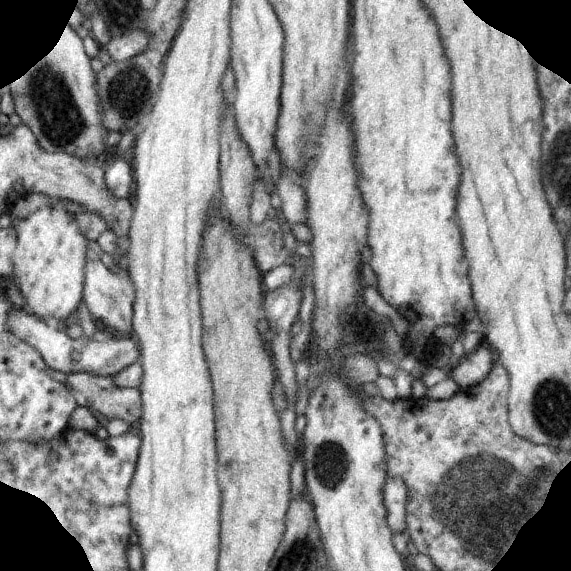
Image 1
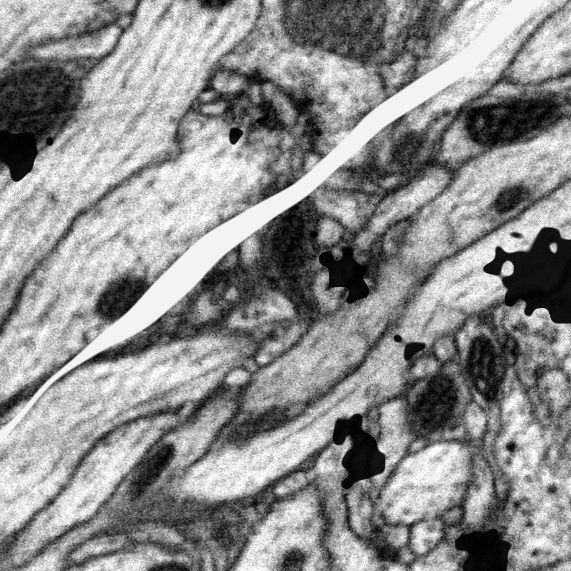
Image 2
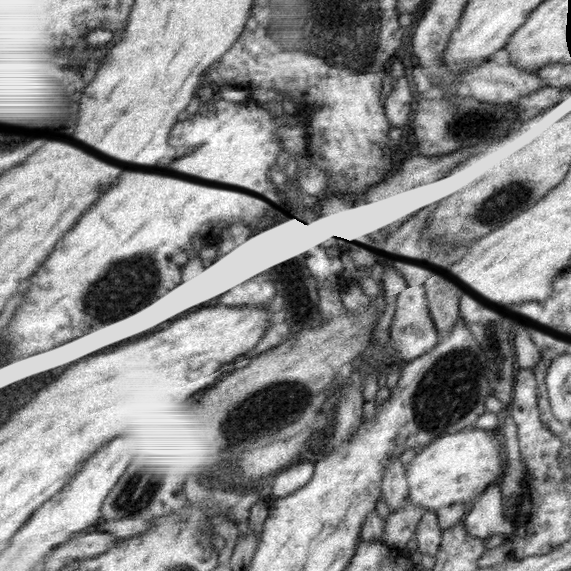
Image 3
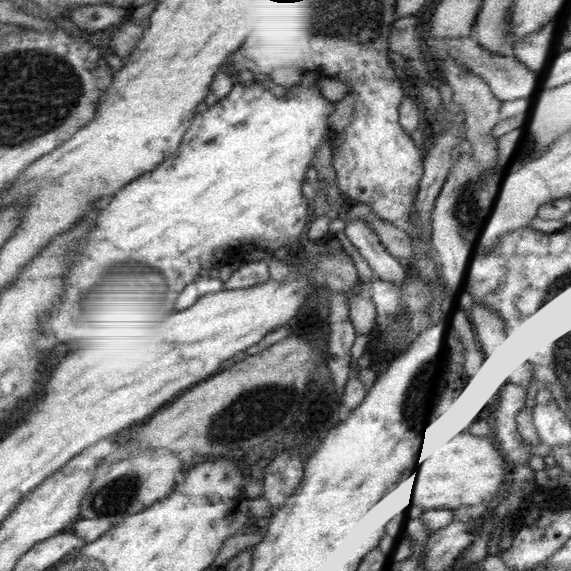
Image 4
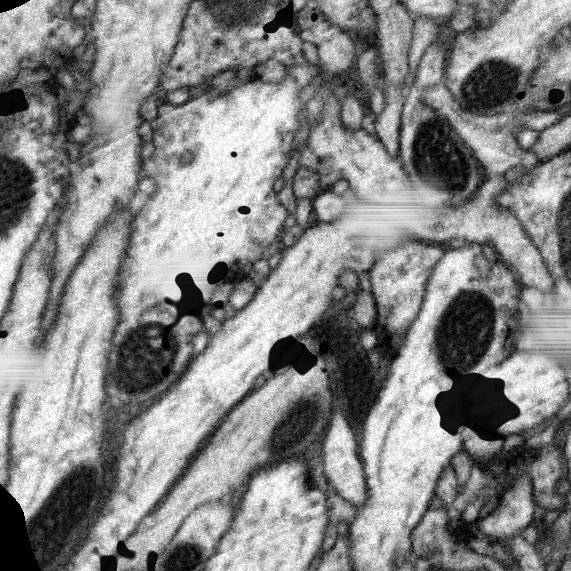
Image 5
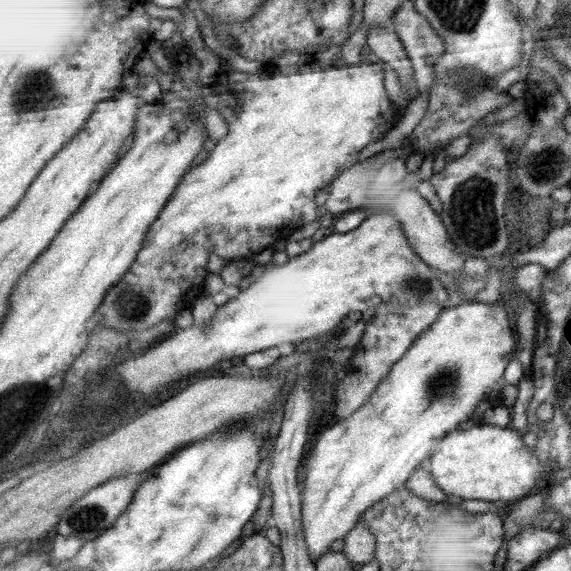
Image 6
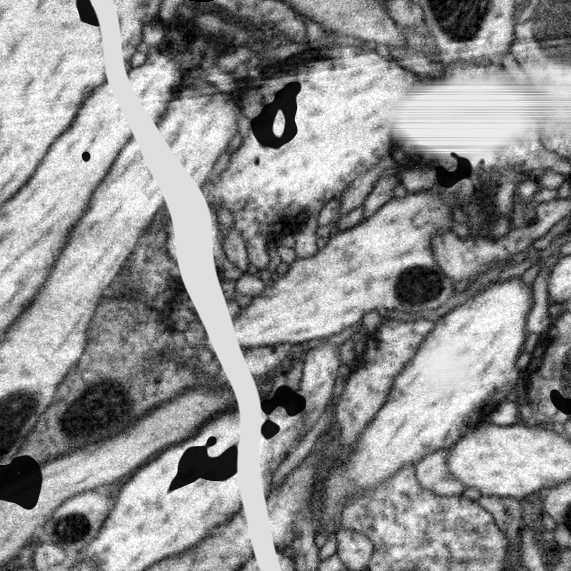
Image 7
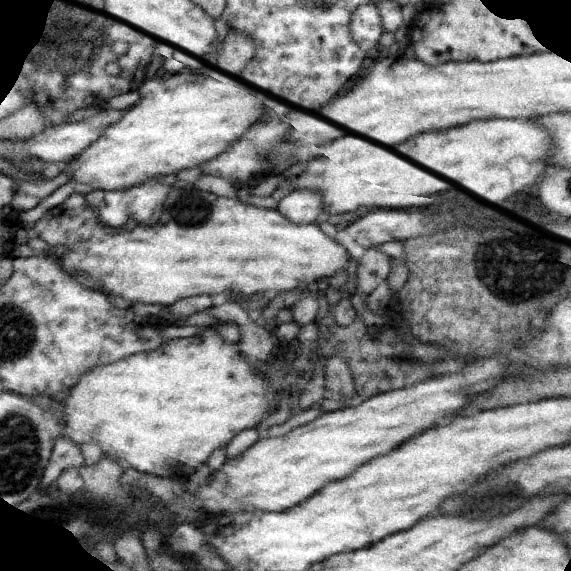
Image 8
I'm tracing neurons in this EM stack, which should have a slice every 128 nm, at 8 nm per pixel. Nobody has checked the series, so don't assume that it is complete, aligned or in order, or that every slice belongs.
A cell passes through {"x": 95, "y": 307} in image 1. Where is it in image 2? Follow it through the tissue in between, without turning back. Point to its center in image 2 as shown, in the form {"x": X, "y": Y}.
{"x": 395, "y": 436}

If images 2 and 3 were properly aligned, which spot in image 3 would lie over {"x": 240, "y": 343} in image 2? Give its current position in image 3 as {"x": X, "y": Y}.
{"x": 226, "y": 332}

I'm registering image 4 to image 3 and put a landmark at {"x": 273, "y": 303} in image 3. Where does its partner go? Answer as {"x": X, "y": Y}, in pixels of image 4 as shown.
{"x": 274, "y": 291}

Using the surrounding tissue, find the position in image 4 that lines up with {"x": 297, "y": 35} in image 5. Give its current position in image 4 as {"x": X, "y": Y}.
{"x": 376, "y": 43}

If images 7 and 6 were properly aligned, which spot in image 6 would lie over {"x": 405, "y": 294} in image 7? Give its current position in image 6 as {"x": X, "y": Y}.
{"x": 399, "y": 296}

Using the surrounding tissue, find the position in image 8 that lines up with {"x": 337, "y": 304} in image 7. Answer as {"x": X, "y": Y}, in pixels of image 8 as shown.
{"x": 268, "y": 239}

